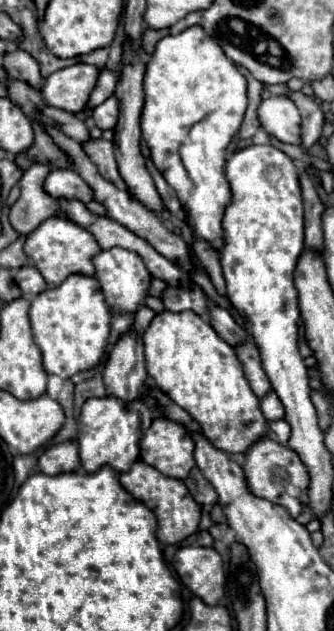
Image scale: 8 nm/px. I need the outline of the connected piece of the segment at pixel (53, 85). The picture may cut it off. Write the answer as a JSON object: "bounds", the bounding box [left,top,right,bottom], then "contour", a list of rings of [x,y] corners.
{"bounds":[41,63,99,113],"contour":[[[77,63],[51,73],[41,89],[47,105],[69,113],[79,113],[87,107],[89,95],[97,83],[99,69],[95,65]]]}

